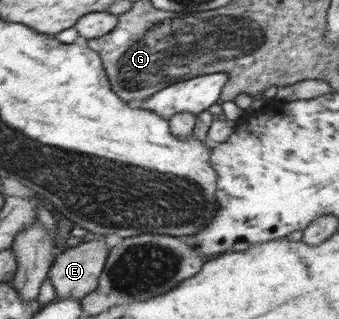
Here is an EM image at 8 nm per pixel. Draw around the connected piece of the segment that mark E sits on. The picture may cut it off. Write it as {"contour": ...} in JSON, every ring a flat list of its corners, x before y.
{"contour":[[100,236,60,253,53,260,47,276,55,288,56,299,80,301,89,292,95,291,106,256,108,247,104,237]]}

